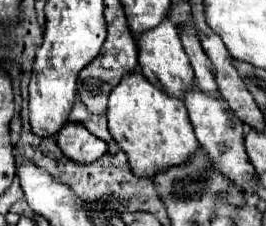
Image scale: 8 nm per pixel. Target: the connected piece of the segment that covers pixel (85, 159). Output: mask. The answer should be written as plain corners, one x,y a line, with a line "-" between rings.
73,122
65,124
57,132
57,144
61,152
77,164
91,164
107,152
107,144
103,140
93,136
83,124

